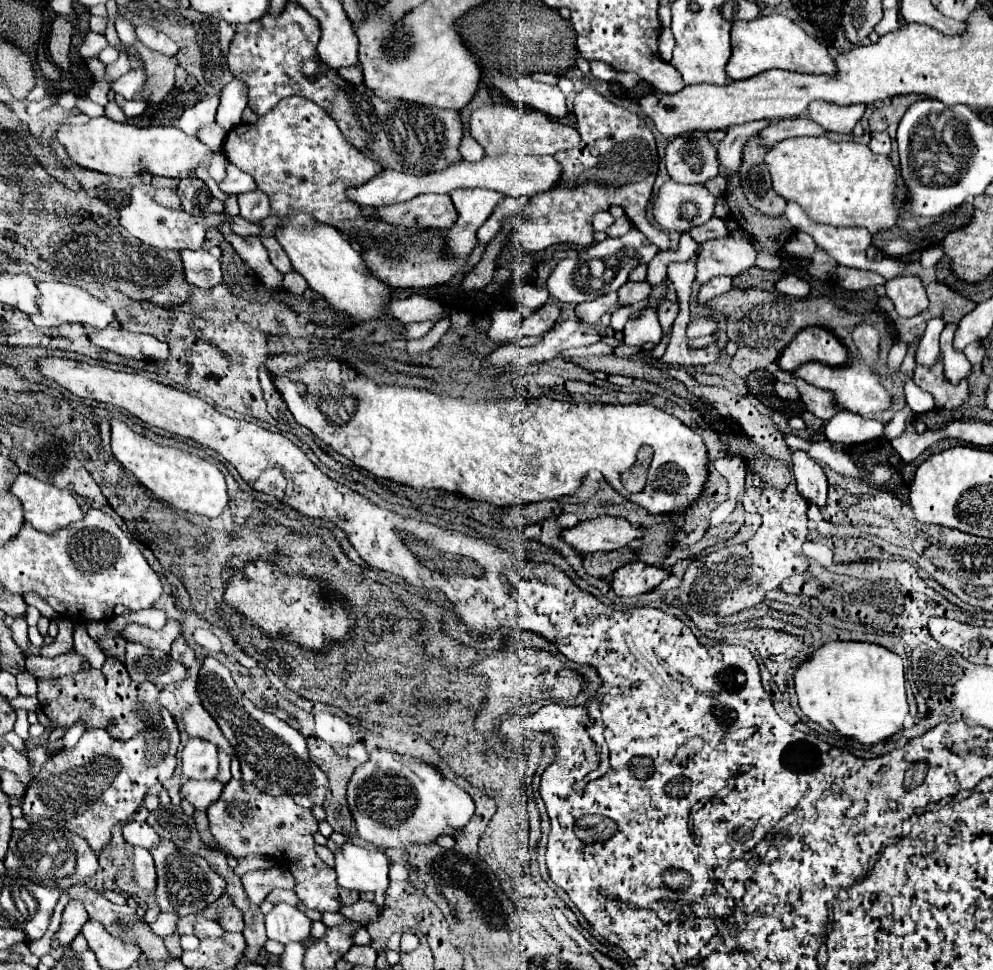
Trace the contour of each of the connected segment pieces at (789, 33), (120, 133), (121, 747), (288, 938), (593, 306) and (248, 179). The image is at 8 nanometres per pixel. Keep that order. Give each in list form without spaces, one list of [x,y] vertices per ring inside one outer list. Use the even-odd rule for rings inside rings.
[[[780,14],[758,16],[752,22],[736,20],[732,24],[732,56],[726,64],[726,74],[730,80],[746,80],[770,68],[782,68],[804,74],[834,74],[836,64],[828,52],[828,44],[808,36],[792,20]]]
[[[106,116],[90,118],[90,122],[84,126],[64,124],[60,126],[56,140],[66,148],[72,162],[80,168],[118,178],[134,178],[144,172],[150,172],[152,176],[184,178],[186,174],[192,174],[200,164],[210,164],[212,160],[212,150],[206,144],[202,144],[198,138],[186,136],[174,126],[138,128],[128,122],[114,122]]]
[[[162,708],[158,726],[136,734],[132,740],[114,740],[100,728],[86,730],[72,750],[62,750],[46,760],[36,782],[28,786],[24,818],[30,822],[52,818],[82,836],[100,854],[110,842],[112,826],[124,822],[142,806],[148,788],[172,778],[178,744],[178,726],[166,708]],[[76,768],[80,768],[80,774],[68,774]]]
[[[280,902],[266,916],[268,938],[288,944],[288,942],[304,942],[310,936],[312,920],[300,912],[296,906]]]
[[[606,294],[604,298],[600,300],[592,300],[592,302],[584,302],[580,306],[576,306],[576,316],[586,322],[586,324],[592,324],[596,326],[600,316],[606,312],[606,310],[616,310],[618,304],[616,304],[616,294]]]
[[[226,166],[226,180],[220,184],[220,190],[226,194],[244,194],[256,190],[256,182],[250,174],[238,170],[236,166]]]

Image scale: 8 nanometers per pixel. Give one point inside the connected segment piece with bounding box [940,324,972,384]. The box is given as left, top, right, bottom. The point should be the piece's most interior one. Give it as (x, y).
(956, 366)

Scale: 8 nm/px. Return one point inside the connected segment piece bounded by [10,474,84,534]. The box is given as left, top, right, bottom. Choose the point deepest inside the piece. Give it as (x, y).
(47, 508)

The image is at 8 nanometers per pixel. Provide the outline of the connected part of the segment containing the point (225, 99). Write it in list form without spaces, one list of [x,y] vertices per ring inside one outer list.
[[[234,78],[222,90],[216,122],[226,132],[230,132],[234,126],[240,124],[240,116],[242,116],[242,110],[246,108],[246,102],[248,102],[248,88],[246,88],[246,84],[242,80]]]

